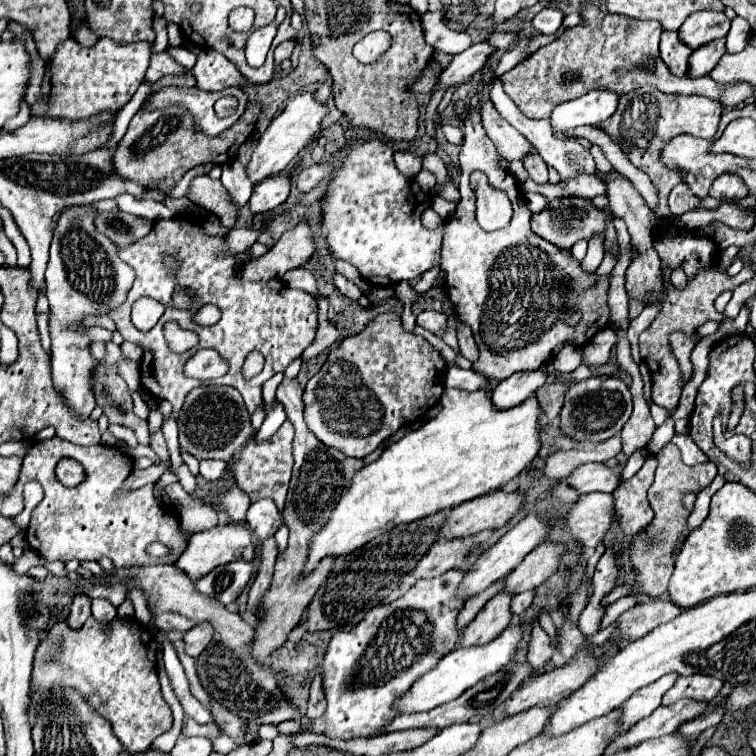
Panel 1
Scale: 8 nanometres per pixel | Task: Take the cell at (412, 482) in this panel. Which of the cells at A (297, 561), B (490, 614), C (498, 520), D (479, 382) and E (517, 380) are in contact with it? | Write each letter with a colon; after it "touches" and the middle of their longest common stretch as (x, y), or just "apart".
A: touches (324, 527)
B: apart
C: touches (476, 497)
D: touches (467, 390)
E: touches (511, 406)

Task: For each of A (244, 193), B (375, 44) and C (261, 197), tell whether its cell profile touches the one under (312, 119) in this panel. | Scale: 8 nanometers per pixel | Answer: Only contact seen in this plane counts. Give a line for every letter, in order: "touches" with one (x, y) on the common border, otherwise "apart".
A: touches (248, 177)
B: apart
C: touches (270, 176)

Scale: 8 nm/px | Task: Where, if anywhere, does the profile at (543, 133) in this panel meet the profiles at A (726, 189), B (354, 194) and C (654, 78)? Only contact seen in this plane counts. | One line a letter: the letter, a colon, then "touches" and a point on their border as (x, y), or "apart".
A: apart
B: apart
C: touches (518, 106)

